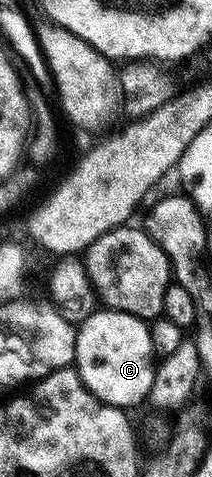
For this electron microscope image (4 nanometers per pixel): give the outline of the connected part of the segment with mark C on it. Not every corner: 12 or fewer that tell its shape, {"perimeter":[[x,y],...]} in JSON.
{"perimeter":[[99,308],[80,323],[74,366],[101,402],[149,399],[150,327]]}

